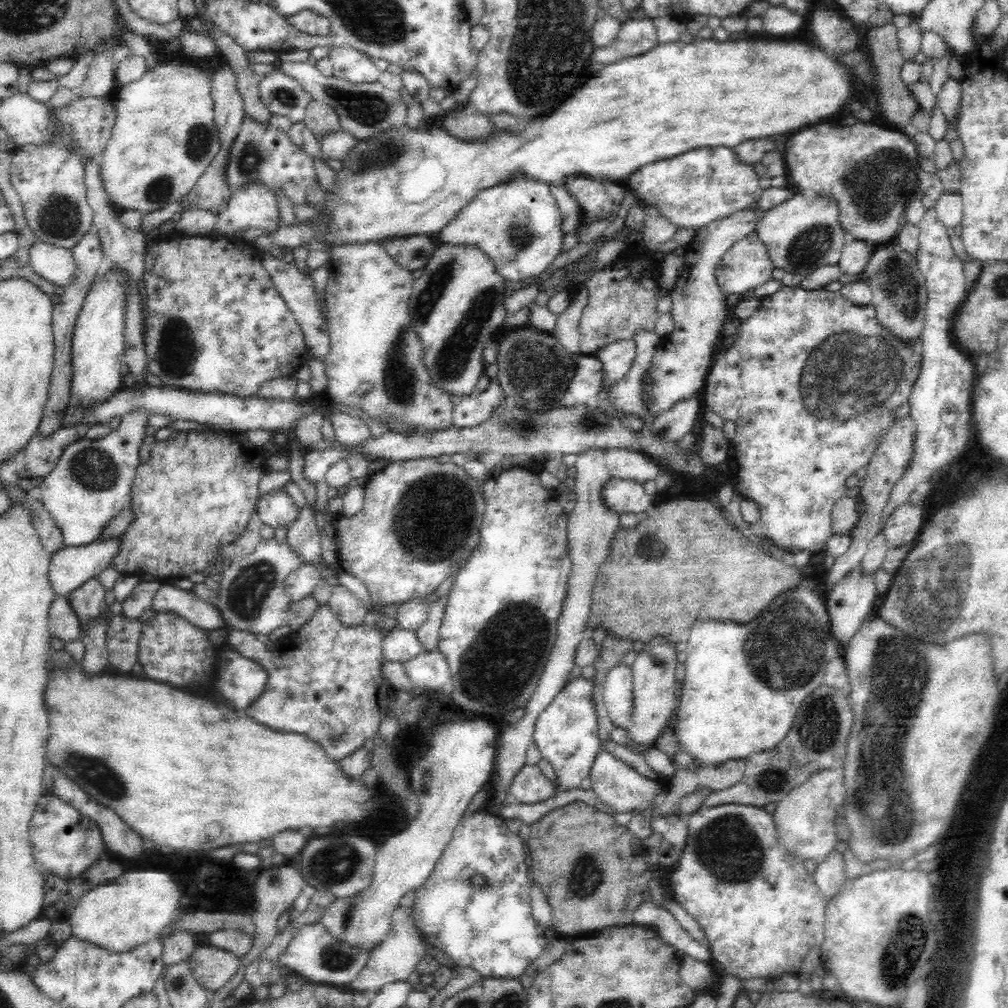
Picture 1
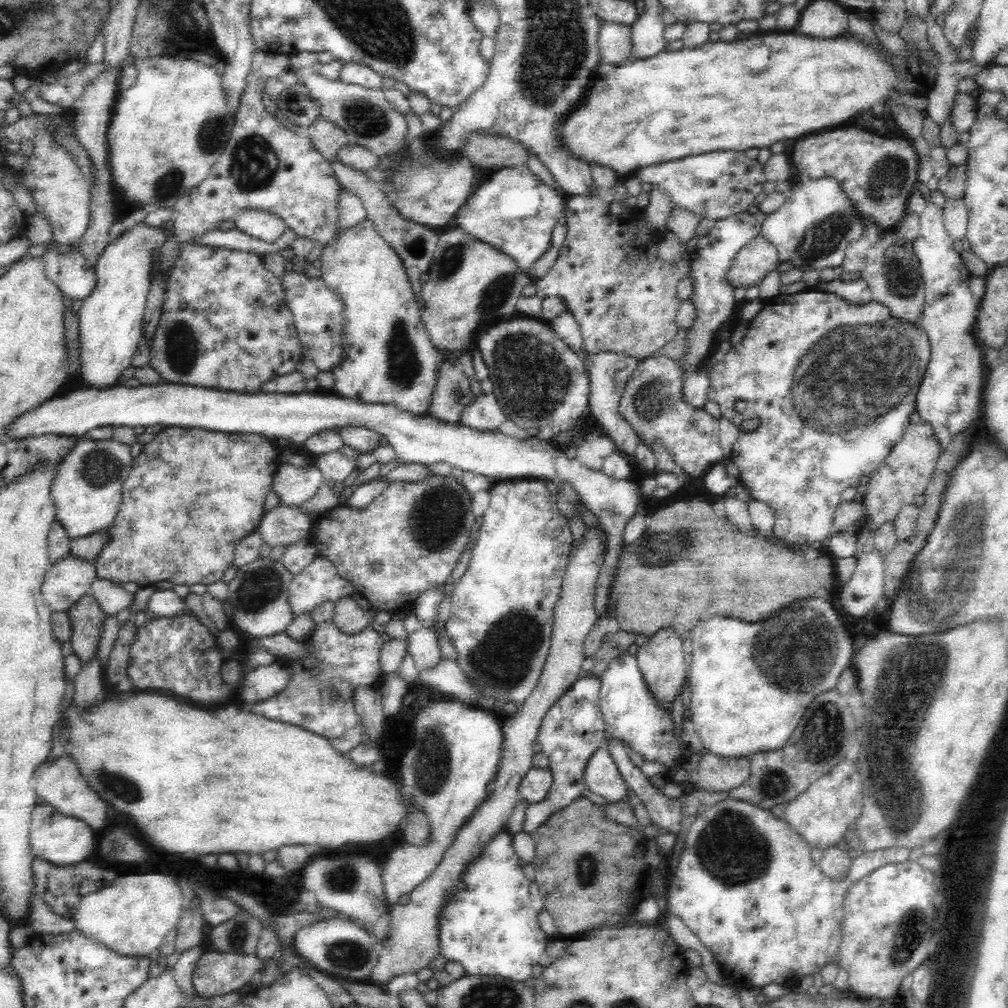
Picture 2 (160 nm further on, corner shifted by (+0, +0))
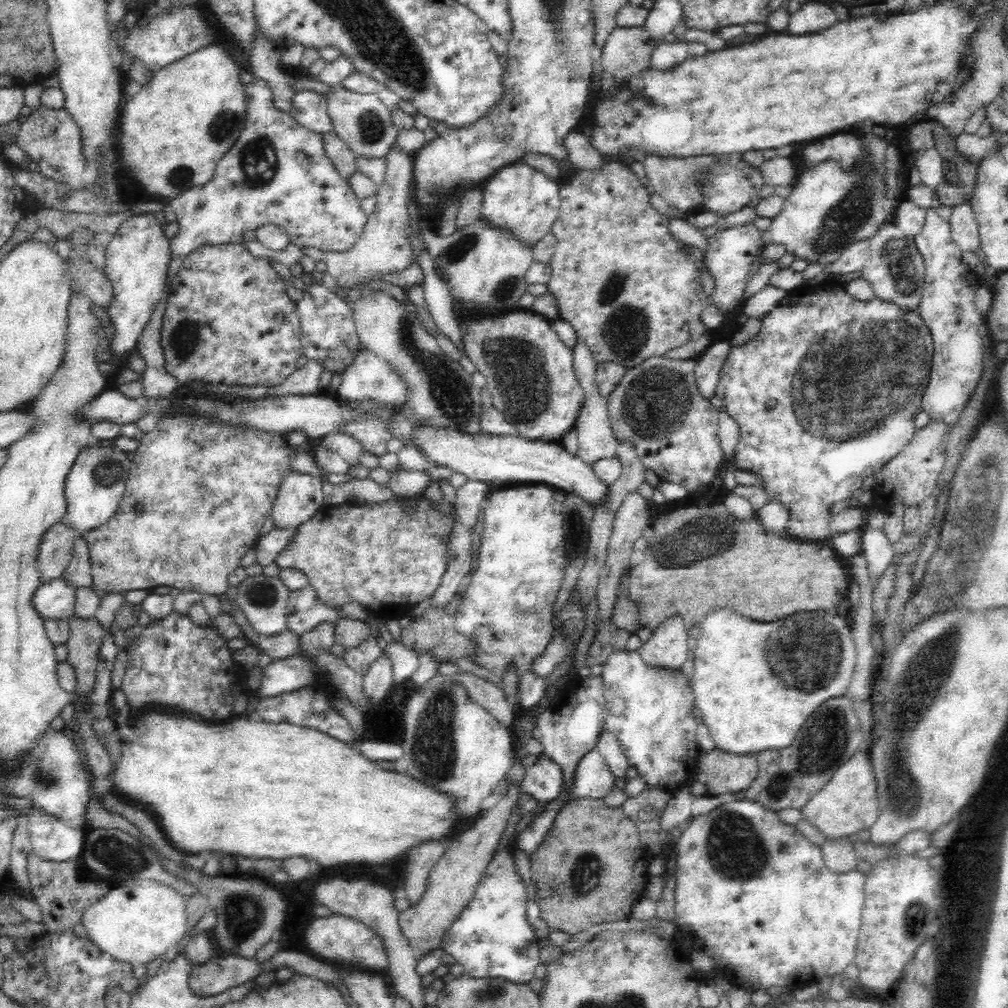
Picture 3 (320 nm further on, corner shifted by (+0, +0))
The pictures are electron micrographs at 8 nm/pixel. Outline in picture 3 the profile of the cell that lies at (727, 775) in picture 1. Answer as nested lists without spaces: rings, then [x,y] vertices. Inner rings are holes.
[[[720,749],[700,752],[696,760],[696,775],[705,782],[707,794],[732,794],[738,790],[746,790],[757,778],[759,767],[755,754],[732,754]]]

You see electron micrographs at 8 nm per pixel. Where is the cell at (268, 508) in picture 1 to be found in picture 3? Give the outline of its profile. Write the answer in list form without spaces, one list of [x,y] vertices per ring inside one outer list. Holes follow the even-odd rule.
[[[274,528],[266,535],[260,535],[254,546],[256,551],[256,563],[261,567],[271,565],[276,561],[278,553],[284,550],[296,534],[297,528]]]

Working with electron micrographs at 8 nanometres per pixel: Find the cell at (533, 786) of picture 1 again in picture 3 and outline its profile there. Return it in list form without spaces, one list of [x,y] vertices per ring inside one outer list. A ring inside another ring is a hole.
[[[540,754],[540,760],[533,766],[526,767],[526,774],[521,784],[524,797],[532,797],[538,803],[548,803],[559,796],[564,780],[561,769],[550,759]]]

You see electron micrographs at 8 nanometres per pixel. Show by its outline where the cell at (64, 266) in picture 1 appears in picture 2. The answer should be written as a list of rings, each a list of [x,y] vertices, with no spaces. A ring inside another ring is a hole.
[[[47,251],[42,257],[46,277],[74,301],[84,301],[96,287],[96,269],[78,251]]]

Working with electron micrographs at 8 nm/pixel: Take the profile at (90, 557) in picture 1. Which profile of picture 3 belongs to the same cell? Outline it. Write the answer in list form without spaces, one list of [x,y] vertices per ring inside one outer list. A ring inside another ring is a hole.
[[[60,576],[42,583],[32,597],[33,607],[43,620],[73,616],[77,588]]]

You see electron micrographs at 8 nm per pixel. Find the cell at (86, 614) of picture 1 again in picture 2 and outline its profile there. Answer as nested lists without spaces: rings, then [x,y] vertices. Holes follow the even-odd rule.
[[[84,594],[76,604],[68,608],[72,625],[70,644],[73,653],[84,663],[97,654],[98,641],[107,614],[90,594]]]

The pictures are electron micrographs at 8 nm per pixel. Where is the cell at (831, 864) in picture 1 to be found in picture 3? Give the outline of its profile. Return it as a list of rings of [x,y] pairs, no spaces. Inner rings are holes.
[[[846,837],[827,839],[821,846],[822,856],[826,866],[837,873],[846,873],[856,870],[858,866],[855,848]]]

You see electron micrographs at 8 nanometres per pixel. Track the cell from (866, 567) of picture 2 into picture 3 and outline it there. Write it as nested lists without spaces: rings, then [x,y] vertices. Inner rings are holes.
[[[865,526],[862,529],[861,553],[867,561],[869,576],[874,586],[895,555],[893,544],[886,538],[883,528]]]

